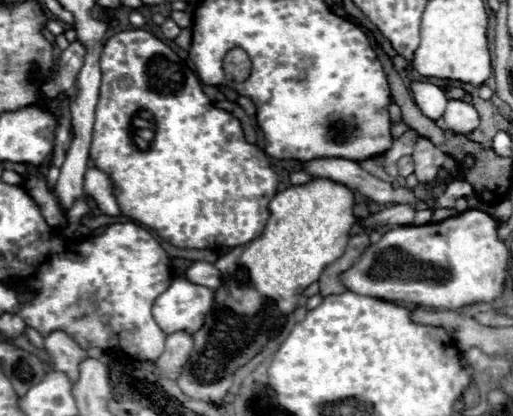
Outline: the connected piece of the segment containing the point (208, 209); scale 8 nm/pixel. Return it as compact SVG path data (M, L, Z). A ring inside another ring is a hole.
M132 28L132 30L118 32L104 42L104 50L100 56L100 68L102 68L102 86L100 86L100 100L96 106L96 122L94 122L90 158L96 162L96 168L110 174L122 214L140 222L142 226L154 230L158 236L162 236L164 240L168 240L170 244L174 244L178 248L212 248L212 250L218 250L218 248L244 246L250 240L258 238L266 226L266 220L268 220L268 202L276 194L278 176L270 168L268 156L260 148L256 148L254 144L248 144L244 140L244 132L242 132L240 122L230 112L216 108L208 100L208 96L202 92L198 76L186 66L186 62L168 44L158 40L148 30Z

